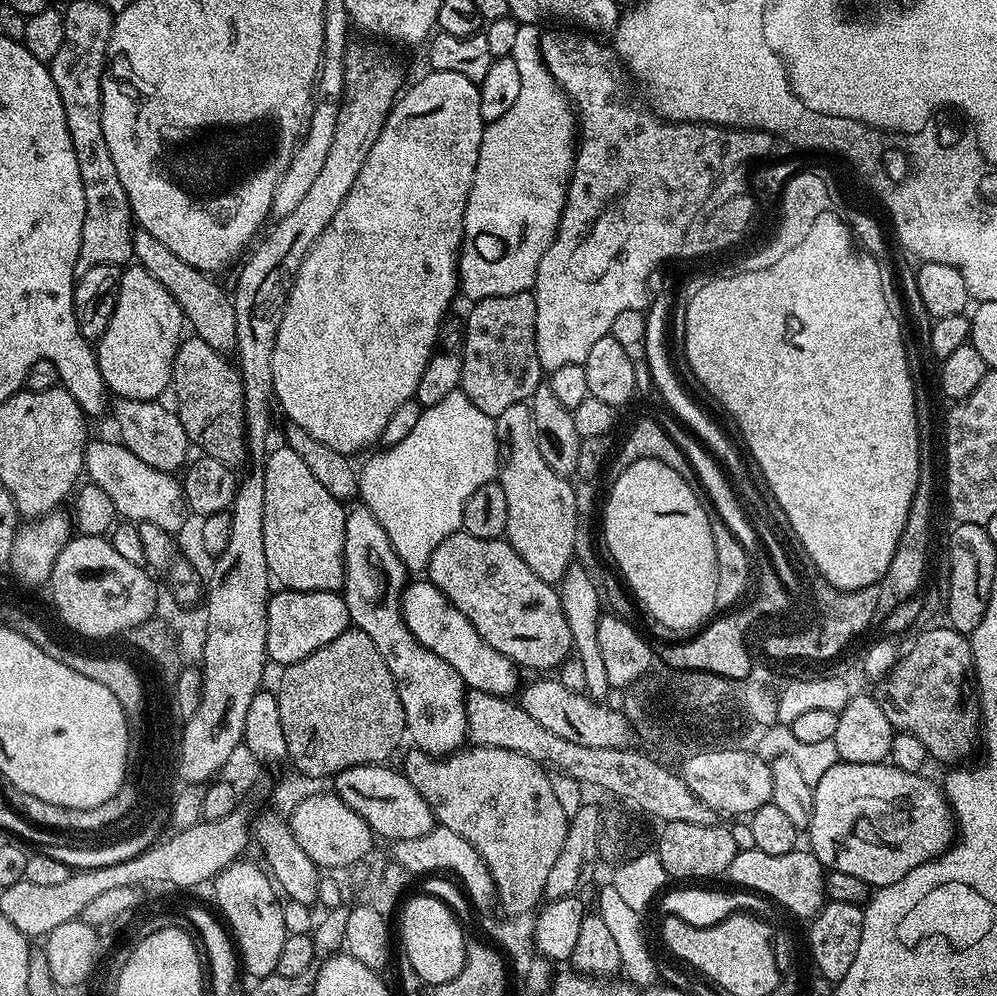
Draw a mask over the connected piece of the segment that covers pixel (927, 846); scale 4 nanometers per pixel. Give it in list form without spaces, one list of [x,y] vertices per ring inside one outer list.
[[[890,762],[882,764],[836,763],[830,770],[826,771],[822,780],[812,790],[814,794],[814,810],[806,829],[809,844],[807,844],[807,847],[812,855],[819,858],[825,869],[841,871],[843,874],[852,874],[855,878],[860,878],[862,882],[868,884],[873,889],[885,888],[888,884],[898,882],[902,878],[906,878],[906,874],[910,874],[910,870],[914,870],[914,866],[925,864],[926,861],[935,860],[936,857],[941,856],[954,843],[954,817],[952,809],[948,806],[948,800],[944,797],[941,785],[939,783],[931,784],[926,777],[927,775],[919,772],[898,770],[898,766],[894,766]]]

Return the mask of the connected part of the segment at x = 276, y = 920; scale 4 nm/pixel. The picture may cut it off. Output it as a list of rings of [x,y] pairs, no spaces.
[[[248,858],[234,861],[214,877],[210,889],[216,895],[216,904],[221,912],[219,915],[234,941],[243,971],[248,971],[252,978],[263,978],[275,972],[288,931],[286,922],[282,922],[281,897],[269,873],[257,864],[251,864]]]

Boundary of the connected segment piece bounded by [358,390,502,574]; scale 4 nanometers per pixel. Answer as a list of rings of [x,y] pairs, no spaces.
[[[457,390],[446,394],[442,402],[423,409],[414,430],[410,430],[402,442],[387,445],[380,451],[384,452],[370,457],[364,469],[359,469],[359,499],[364,499],[361,500],[363,507],[370,509],[382,530],[386,530],[386,538],[390,538],[390,546],[405,569],[409,573],[416,572],[412,574],[423,573],[428,567],[430,554],[438,550],[443,540],[461,531],[466,498],[470,498],[478,486],[491,484],[497,479],[502,452],[496,438],[496,421],[482,414],[464,392]]]

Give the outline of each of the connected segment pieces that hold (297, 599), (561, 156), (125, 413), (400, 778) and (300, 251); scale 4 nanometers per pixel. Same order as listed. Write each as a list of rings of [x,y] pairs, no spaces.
[[[276,590],[268,598],[268,629],[266,650],[269,661],[274,665],[287,666],[302,662],[318,646],[334,642],[350,626],[346,602],[340,592],[290,592]]]
[[[521,26],[518,30],[518,38],[514,41],[514,50],[511,54],[514,58],[514,63],[518,66],[518,75],[522,82],[518,89],[518,98],[515,100],[514,106],[510,106],[510,110],[506,110],[506,114],[502,114],[502,118],[491,121],[485,127],[482,146],[478,154],[478,162],[474,170],[474,182],[468,195],[468,205],[464,215],[464,242],[460,253],[458,284],[462,289],[463,295],[465,292],[470,298],[469,301],[472,302],[485,300],[491,296],[527,292],[535,285],[538,262],[542,262],[542,254],[546,254],[550,242],[556,236],[556,230],[560,227],[560,215],[564,209],[564,199],[568,196],[568,177],[572,174],[572,160],[576,157],[576,146],[578,143],[578,120],[574,115],[573,105],[568,97],[564,95],[564,91],[556,85],[556,80],[548,73],[548,68],[544,65],[543,60],[540,59],[541,33],[536,31],[537,29],[532,26]]]
[[[120,398],[111,405],[110,412],[116,415],[116,428],[120,431],[119,443],[130,449],[138,458],[142,458],[146,466],[154,466],[154,470],[173,474],[179,473],[185,467],[189,459],[190,441],[182,422],[171,407],[163,408],[156,400]]]
[[[363,764],[360,767],[347,768],[333,779],[335,795],[346,803],[352,811],[362,817],[379,839],[382,837],[388,839],[388,842],[396,843],[407,839],[420,838],[436,826],[435,816],[425,799],[422,798],[418,790],[414,789],[413,784],[405,778],[404,774],[397,769],[394,771],[388,767],[390,766],[384,764]]]
[[[349,43],[348,52],[344,56],[344,95],[339,103],[338,126],[334,130],[330,154],[326,154],[322,171],[316,175],[309,192],[299,200],[298,207],[290,210],[288,216],[279,217],[275,221],[276,225],[273,223],[267,229],[268,237],[266,232],[263,239],[251,249],[252,257],[250,252],[243,261],[244,269],[236,280],[236,296],[234,292],[234,356],[238,361],[240,380],[244,384],[244,434],[248,442],[248,456],[257,462],[265,459],[264,443],[267,442],[268,431],[272,428],[268,410],[268,406],[272,406],[274,402],[272,359],[274,342],[278,338],[278,326],[284,306],[288,303],[288,289],[292,286],[296,271],[302,266],[304,255],[308,253],[310,246],[314,246],[322,230],[330,226],[330,218],[338,214],[338,206],[342,206],[346,194],[350,194],[350,186],[354,186],[354,178],[358,178],[366,162],[366,154],[370,154],[370,146],[374,146],[388,117],[388,111],[392,109],[401,91],[399,88],[398,65],[380,64],[379,58],[366,45]]]

